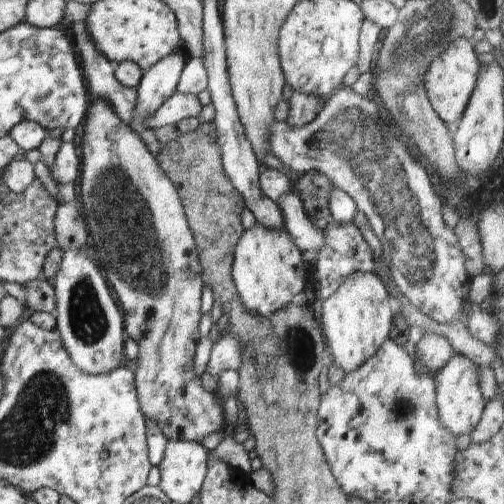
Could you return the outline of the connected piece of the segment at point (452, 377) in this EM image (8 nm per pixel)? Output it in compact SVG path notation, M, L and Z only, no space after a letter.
M454 354L454 356L434 374L434 380L436 383L435 401L439 421L454 436L470 435L476 428L487 403L479 389L479 374L475 364L464 355Z

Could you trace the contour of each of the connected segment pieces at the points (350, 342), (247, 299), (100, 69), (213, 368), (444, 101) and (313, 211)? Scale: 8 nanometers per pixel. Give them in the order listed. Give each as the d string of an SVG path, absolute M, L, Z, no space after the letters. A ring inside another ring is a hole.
M374 271L349 274L344 282L323 300L320 308L322 332L328 348L327 355L345 373L356 370L389 338L392 324L398 323L390 294Z
M256 223L251 229L244 229L234 249L231 275L242 304L247 311L260 317L270 317L291 302L292 298L304 290L307 264L302 253L284 227L271 229Z
M72 26L76 46L80 50L88 92L108 101L125 125L131 127L135 116L137 89L125 87L115 77L115 64L96 48L84 27Z
M226 331L223 335L215 336L206 367L208 374L219 376L226 369L233 369L236 372L241 363L241 354L241 343L234 335Z
M468 35L455 38L447 44L440 56L433 58L423 76L425 91L430 104L444 121L452 137L458 128L459 118L462 116L474 90L477 74L482 68L477 55Z
M308 172L295 183L295 191L302 199L309 219L323 231L333 222L329 211L329 194L333 184L319 172Z

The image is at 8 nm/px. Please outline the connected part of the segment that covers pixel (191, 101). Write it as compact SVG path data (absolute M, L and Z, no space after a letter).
M174 93L166 102L158 108L152 116L143 120L143 128L157 129L163 126L173 125L182 119L198 118L202 107L195 94Z

